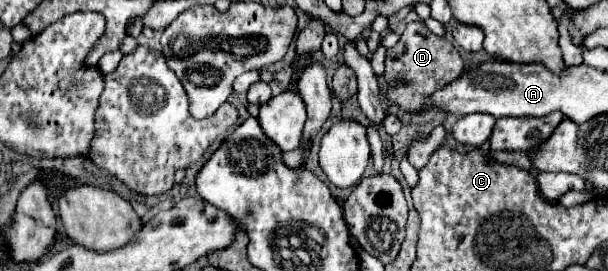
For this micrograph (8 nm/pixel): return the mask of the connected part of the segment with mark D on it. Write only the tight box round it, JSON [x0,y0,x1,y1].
[384,22,464,112]

